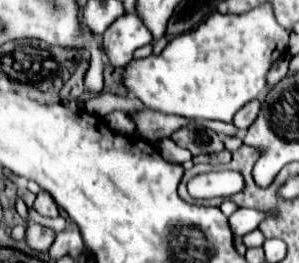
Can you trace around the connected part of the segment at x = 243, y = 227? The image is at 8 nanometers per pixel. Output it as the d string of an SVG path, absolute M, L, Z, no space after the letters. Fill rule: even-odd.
M237 208L231 216L229 216L229 224L235 236L245 236L253 230L257 230L257 226L261 224L261 220L265 218L263 212L253 210L253 208Z

